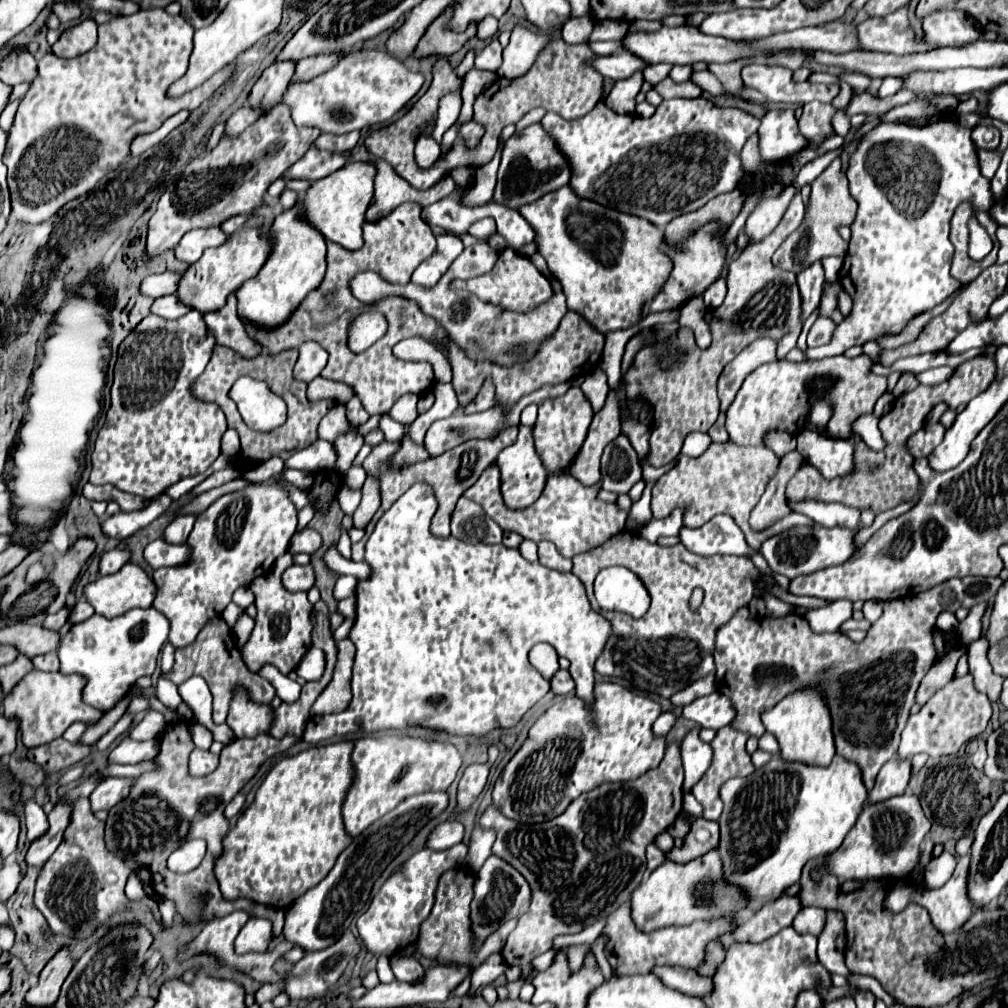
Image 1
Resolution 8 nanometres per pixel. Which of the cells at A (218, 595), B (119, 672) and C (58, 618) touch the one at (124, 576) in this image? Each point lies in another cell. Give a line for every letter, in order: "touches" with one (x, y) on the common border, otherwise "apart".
A: touches (156, 591)
B: touches (123, 613)
C: apart

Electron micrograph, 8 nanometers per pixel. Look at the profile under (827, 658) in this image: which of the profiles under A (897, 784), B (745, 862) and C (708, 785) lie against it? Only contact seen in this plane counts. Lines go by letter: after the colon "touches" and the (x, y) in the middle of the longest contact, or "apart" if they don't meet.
A: touches (878, 772)
B: touches (857, 766)
C: touches (739, 730)

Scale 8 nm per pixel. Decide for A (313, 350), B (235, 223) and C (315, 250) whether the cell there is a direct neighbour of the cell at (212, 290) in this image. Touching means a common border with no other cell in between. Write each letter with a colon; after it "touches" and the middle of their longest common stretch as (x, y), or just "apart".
A: apart
B: touches (235, 231)
C: touches (261, 265)

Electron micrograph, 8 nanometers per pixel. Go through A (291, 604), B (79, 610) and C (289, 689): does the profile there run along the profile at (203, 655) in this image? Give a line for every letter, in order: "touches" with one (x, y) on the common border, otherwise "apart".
A: touches (244, 662)
B: apart
C: touches (268, 681)

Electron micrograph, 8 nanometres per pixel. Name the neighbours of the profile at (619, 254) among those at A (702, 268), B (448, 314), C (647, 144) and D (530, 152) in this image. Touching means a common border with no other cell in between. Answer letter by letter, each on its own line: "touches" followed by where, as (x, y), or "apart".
A: touches (667, 279)
B: touches (565, 298)
C: touches (613, 208)
D: touches (542, 196)

